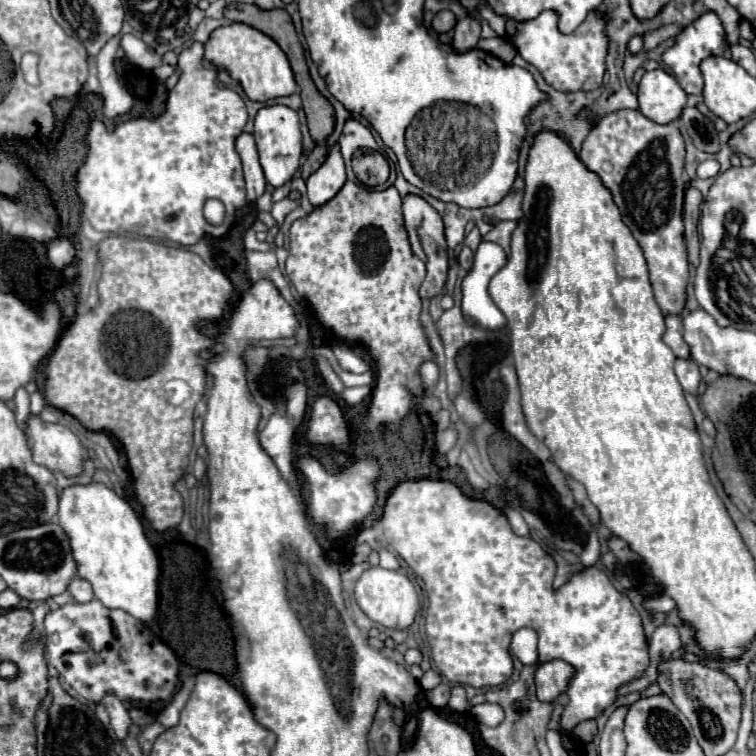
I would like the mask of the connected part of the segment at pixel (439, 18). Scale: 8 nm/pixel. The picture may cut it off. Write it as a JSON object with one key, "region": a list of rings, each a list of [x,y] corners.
{"region":[[[440,11],[438,15],[434,15],[434,31],[436,33],[444,33],[444,31],[450,31],[454,25],[456,25],[456,15],[452,11]]]}

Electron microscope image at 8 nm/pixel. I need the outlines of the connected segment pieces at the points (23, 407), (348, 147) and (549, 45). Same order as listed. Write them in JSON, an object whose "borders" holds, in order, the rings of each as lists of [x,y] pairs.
{"borders":[[[[24,387],[20,391],[16,391],[14,405],[16,405],[16,421],[20,425],[26,425],[30,419],[30,395],[26,393]]],[[[350,119],[344,125],[344,131],[342,131],[338,143],[340,143],[340,153],[344,157],[347,178],[350,181],[358,181],[351,164],[354,151],[356,149],[372,149],[372,151],[376,151],[376,147],[378,147],[372,133],[370,133],[370,129],[360,125],[356,119]]],[[[542,11],[528,23],[516,23],[508,19],[506,39],[516,47],[522,59],[532,63],[542,73],[544,81],[558,91],[590,91],[602,85],[608,49],[606,19],[602,17],[602,11],[592,11],[592,15],[588,15],[588,19],[572,35],[558,31],[554,11]]]]}

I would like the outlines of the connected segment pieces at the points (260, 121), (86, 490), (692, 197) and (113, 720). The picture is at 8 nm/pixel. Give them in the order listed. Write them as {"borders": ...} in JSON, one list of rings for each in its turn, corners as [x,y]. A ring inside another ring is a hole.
{"borders":[[[[270,105],[262,107],[254,117],[254,139],[260,153],[260,165],[264,169],[266,181],[272,187],[282,187],[286,181],[292,179],[300,165],[302,155],[302,133],[298,113],[284,105]]],[[[90,483],[86,487],[74,485],[62,491],[60,495],[60,509],[58,509],[58,523],[68,531],[72,553],[78,563],[78,577],[86,579],[94,587],[94,597],[100,599],[108,609],[122,609],[134,619],[142,623],[150,623],[156,617],[158,609],[158,575],[160,563],[154,547],[144,535],[142,523],[134,509],[120,499],[112,489],[104,487],[102,483]]],[[[688,189],[684,197],[684,225],[686,225],[686,243],[688,243],[688,261],[692,265],[700,263],[698,261],[698,233],[696,233],[696,223],[700,215],[700,203],[702,195],[698,189]]],[[[106,695],[102,703],[106,705],[106,709],[108,709],[108,713],[110,713],[110,725],[112,725],[114,733],[116,733],[116,737],[118,737],[120,741],[124,741],[126,735],[128,735],[128,729],[130,729],[130,725],[132,725],[132,719],[130,719],[126,707],[124,707],[122,701],[116,699],[114,695]]]]}

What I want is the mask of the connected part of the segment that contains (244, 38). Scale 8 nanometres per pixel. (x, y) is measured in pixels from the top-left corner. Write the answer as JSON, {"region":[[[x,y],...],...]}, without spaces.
{"region":[[[244,23],[218,27],[216,31],[212,31],[204,49],[204,59],[216,67],[224,67],[232,79],[240,81],[244,93],[252,101],[270,101],[276,97],[292,95],[296,91],[296,81],[284,51],[280,51],[280,47],[276,47],[276,43],[268,39],[268,35],[260,35],[260,31],[256,31],[254,27],[244,27]]]}

